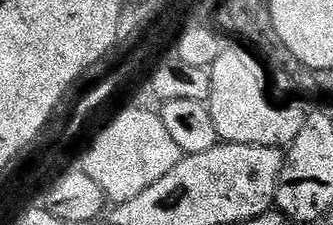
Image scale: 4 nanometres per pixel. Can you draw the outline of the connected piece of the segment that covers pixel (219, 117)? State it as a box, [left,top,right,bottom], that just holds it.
[206,48,310,147]

